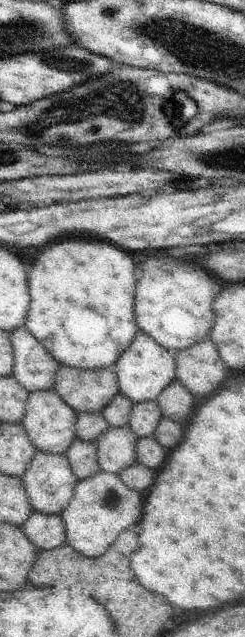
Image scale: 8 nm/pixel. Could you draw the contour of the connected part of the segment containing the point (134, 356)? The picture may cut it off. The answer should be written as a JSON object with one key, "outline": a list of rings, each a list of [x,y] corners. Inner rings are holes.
{"outline":[[[137,332],[135,340],[127,346],[127,350],[123,350],[123,354],[113,366],[121,394],[127,395],[133,404],[159,398],[159,394],[176,380],[176,360],[174,358],[173,352],[163,348],[159,342],[155,342],[147,332]]]}

